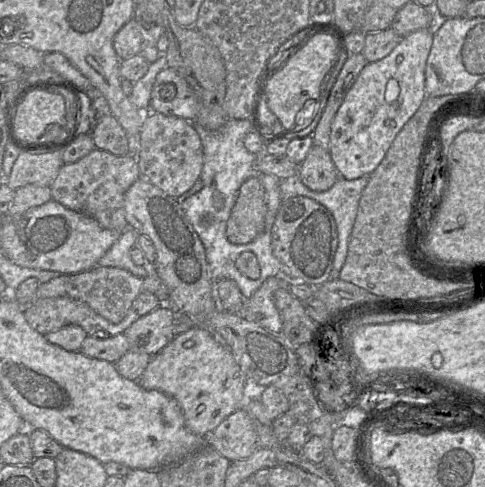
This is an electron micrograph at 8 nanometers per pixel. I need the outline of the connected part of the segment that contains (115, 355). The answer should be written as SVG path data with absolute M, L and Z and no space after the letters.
M120 333L105 339L87 336L79 351L88 357L106 360L114 364L129 350L126 336Z

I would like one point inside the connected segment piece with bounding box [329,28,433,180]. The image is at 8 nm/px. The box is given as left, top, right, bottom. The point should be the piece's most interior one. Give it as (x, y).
(387, 93)

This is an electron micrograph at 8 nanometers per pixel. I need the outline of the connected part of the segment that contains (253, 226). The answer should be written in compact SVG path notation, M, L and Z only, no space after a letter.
M259 173L252 176L240 186L236 201L231 208L227 221L226 236L233 244L247 244L253 241L264 229L266 206L266 191L261 177L266 176Z

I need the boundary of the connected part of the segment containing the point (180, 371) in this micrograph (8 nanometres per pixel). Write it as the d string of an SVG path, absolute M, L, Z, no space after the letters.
M193 327L175 336L158 354L152 356L137 382L145 390L158 390L175 399L181 408L185 426L198 436L209 436L226 417L245 406L246 375L231 351L202 327Z

